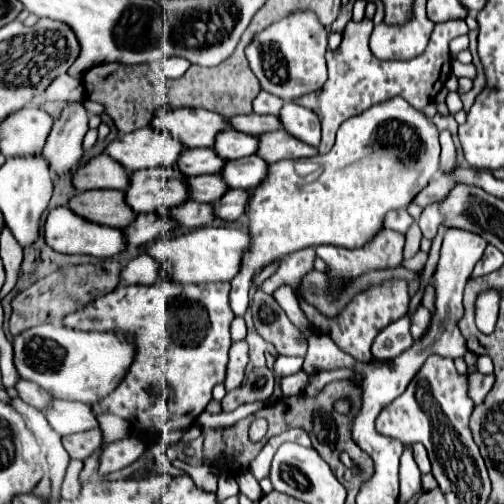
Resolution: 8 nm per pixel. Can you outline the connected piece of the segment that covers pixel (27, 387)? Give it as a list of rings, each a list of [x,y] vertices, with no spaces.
[[[18,379],[14,389],[18,391],[18,397],[22,401],[26,401],[28,405],[36,407],[36,409],[44,409],[48,403],[50,403],[50,395],[44,393],[44,389],[40,389],[36,383],[30,383],[30,381],[24,381],[24,379]]]

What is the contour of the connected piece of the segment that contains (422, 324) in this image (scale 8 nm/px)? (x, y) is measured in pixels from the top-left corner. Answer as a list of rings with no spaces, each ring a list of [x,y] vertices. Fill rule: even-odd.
[[[420,305],[412,315],[410,315],[410,333],[412,333],[412,339],[414,341],[418,341],[422,335],[424,335],[424,331],[428,329],[428,325],[430,325],[430,311],[424,307],[424,305]]]

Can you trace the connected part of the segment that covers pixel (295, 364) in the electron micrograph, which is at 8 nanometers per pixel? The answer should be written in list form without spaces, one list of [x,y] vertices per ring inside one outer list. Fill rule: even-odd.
[[[278,355],[276,359],[276,375],[278,377],[284,377],[284,375],[292,375],[292,373],[298,373],[302,369],[302,357],[284,357],[284,355]]]

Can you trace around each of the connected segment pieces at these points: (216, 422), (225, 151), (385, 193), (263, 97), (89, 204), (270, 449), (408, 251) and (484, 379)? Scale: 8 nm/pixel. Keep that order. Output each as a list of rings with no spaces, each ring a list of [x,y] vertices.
[[[252,403],[252,405],[240,405],[236,410],[219,414],[209,414],[207,411],[203,411],[196,419],[197,423],[201,423],[202,426],[209,426],[214,429],[227,428],[239,420],[256,413],[256,409],[260,409],[264,403]]]
[[[224,129],[216,135],[214,153],[220,159],[240,159],[256,153],[256,137],[240,133],[236,129]]]
[[[392,97],[388,101],[376,103],[364,113],[348,119],[340,125],[336,143],[330,153],[316,155],[312,161],[320,167],[300,177],[294,169],[294,161],[278,161],[268,165],[268,177],[250,191],[248,199],[248,235],[250,247],[242,257],[242,265],[238,275],[232,279],[230,291],[230,307],[236,317],[242,317],[248,309],[248,289],[254,275],[258,275],[266,265],[280,261],[282,257],[318,245],[336,245],[346,249],[362,247],[370,241],[376,231],[380,231],[384,213],[390,209],[406,207],[412,197],[428,185],[432,175],[438,171],[440,159],[440,143],[438,143],[438,129],[436,125],[418,109],[414,109],[406,99]]]
[[[260,91],[258,97],[254,99],[254,113],[260,113],[260,115],[278,115],[280,109],[282,109],[284,101],[272,93],[266,93],[266,91]]]
[[[112,189],[82,191],[68,201],[68,207],[86,221],[114,229],[124,229],[134,219],[132,209],[124,201],[124,193]]]
[[[266,443],[264,445],[264,449],[262,449],[262,453],[250,463],[250,473],[260,481],[260,479],[264,479],[264,477],[268,477],[268,469],[270,469],[270,461],[272,461],[272,457],[274,457],[274,453],[276,453],[276,449],[278,449],[278,445],[280,443]]]
[[[414,223],[408,233],[404,235],[406,237],[406,243],[404,243],[404,259],[410,259],[414,253],[418,253],[420,249],[420,239],[422,239],[422,233],[418,229],[418,225]]]
[[[468,373],[468,381],[470,381],[470,399],[478,405],[480,399],[486,397],[488,389],[494,385],[494,375],[482,375],[482,373]]]

